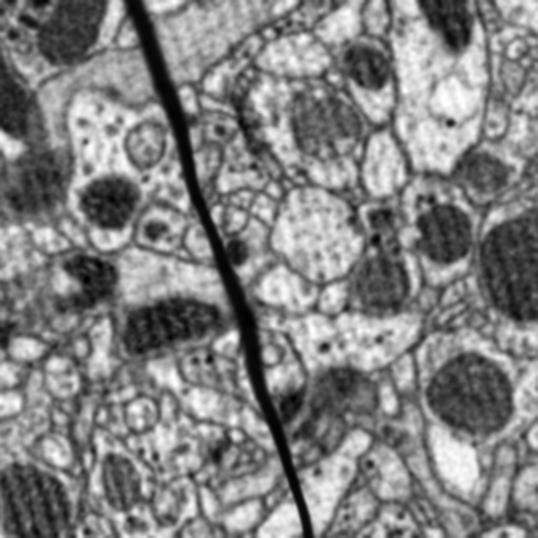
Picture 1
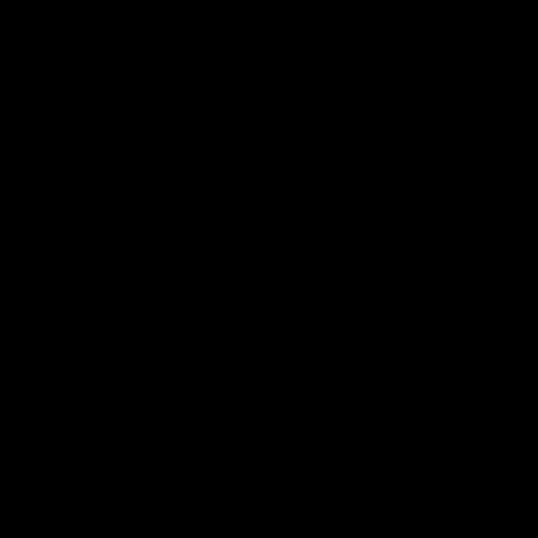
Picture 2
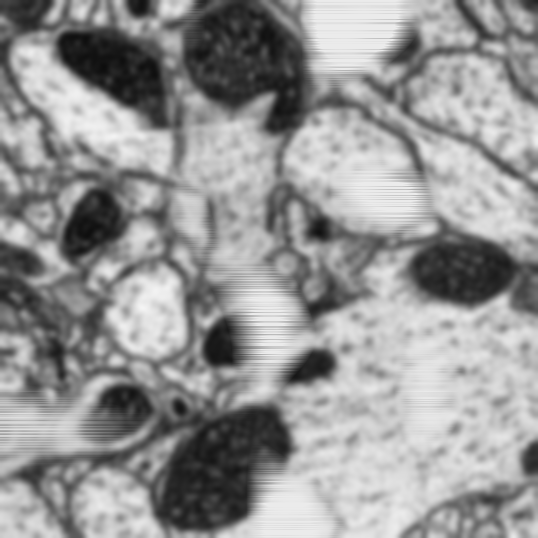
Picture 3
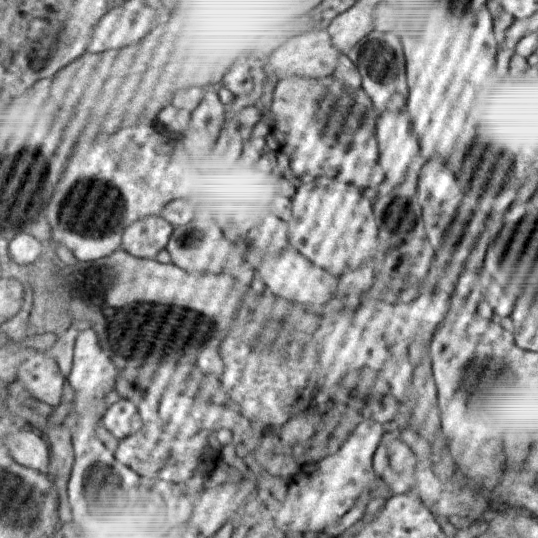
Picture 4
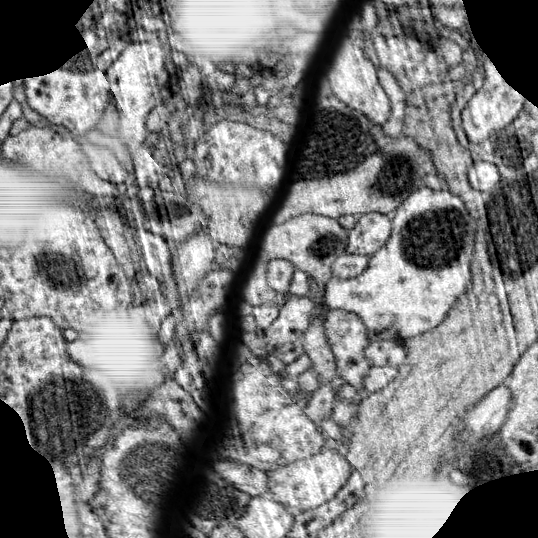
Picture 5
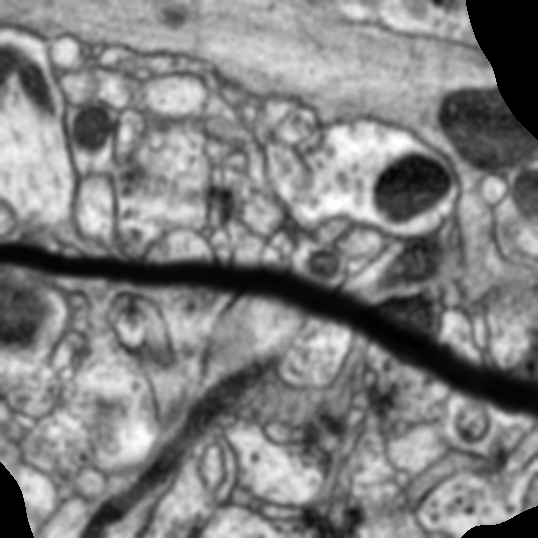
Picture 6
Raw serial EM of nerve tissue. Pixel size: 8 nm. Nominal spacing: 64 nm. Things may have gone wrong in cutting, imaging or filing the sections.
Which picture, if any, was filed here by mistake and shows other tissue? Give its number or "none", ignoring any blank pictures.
3

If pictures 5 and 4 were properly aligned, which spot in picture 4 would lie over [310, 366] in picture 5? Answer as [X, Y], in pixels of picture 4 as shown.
[243, 128]

